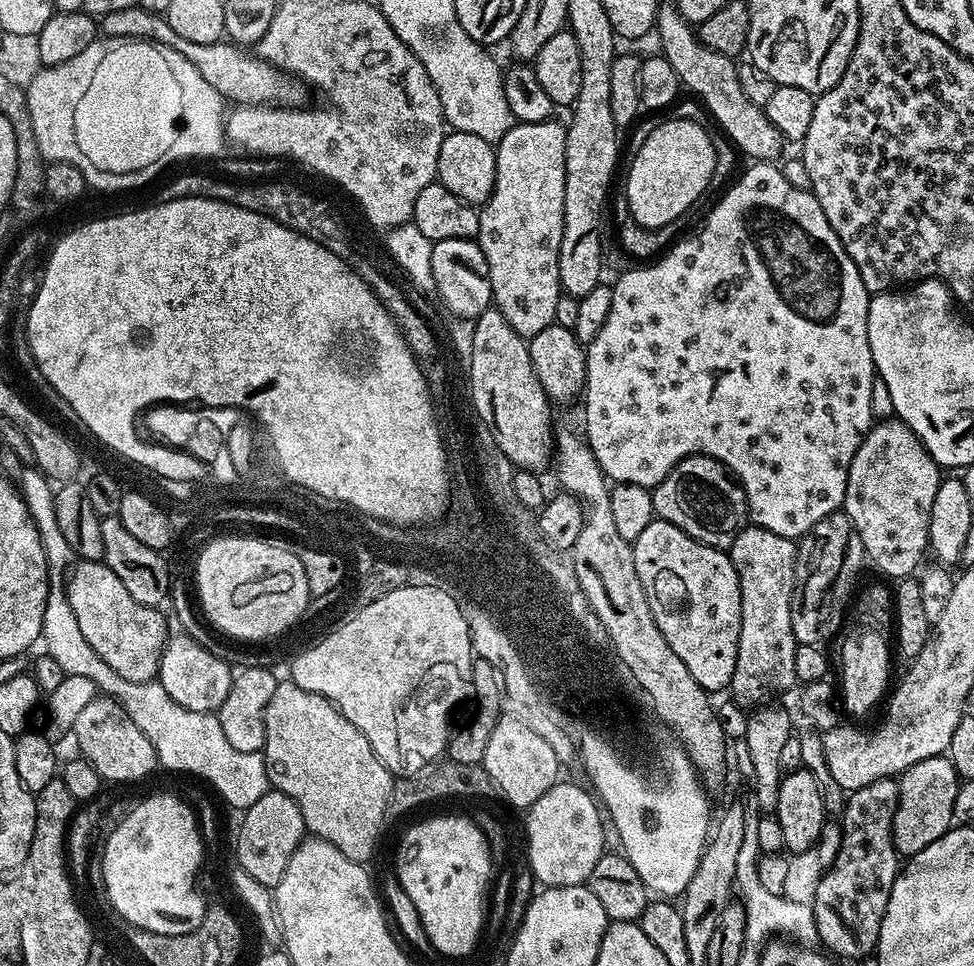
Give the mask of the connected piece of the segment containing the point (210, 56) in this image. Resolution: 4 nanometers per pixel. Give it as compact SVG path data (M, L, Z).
M134 7L130 9L117 10L113 13L99 17L98 28L105 37L113 36L114 38L134 38L135 40L150 40L154 44L161 44L170 50L178 50L178 54L182 54L182 58L186 58L186 62L190 62L194 66L194 70L198 70L198 74L202 74L202 78L206 78L206 82L210 82L210 86L214 86L214 90L218 90L218 94L227 101L236 104L271 104L281 108L297 108L305 103L304 100L310 93L309 87L302 80L288 75L286 72L275 68L270 62L261 60L255 54L249 54L241 47L231 42L221 42L219 44L203 44L202 42L186 42L186 38L181 38L170 26L170 22L163 15L151 12L142 7Z

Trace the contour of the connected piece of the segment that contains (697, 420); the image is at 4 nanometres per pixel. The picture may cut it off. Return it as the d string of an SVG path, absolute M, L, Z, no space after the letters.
M752 162L749 165L749 168L737 178L736 185L713 206L712 213L705 218L700 232L698 228L691 234L685 235L659 258L653 259L643 266L632 266L636 268L622 273L617 280L614 280L612 297L610 298L610 314L606 314L606 322L602 322L602 330L598 330L598 338L594 338L586 345L586 378L584 379L584 391L582 393L584 428L582 427L582 432L588 441L594 458L598 462L598 466L604 471L609 481L617 484L633 484L651 490L655 488L658 482L662 482L662 478L666 478L666 474L670 474L672 467L680 460L684 460L688 456L714 457L719 464L723 464L732 473L740 487L743 488L751 523L755 527L771 530L774 534L782 534L782 538L796 540L811 532L812 527L816 524L825 523L829 519L827 516L835 508L837 511L843 505L850 462L854 462L854 454L858 454L858 446L862 446L866 434L874 423L872 407L870 406L870 394L874 390L874 382L878 377L874 366L874 358L870 354L870 338L866 338L866 314L868 313L870 293L867 286L862 282L858 266L852 261L850 254L846 254L838 234L834 234L834 230L830 230L830 222L826 222L826 214L822 214L822 206L818 206L816 197L812 195L811 191L798 190L794 186L790 186L790 182L786 182L783 171L775 163Z

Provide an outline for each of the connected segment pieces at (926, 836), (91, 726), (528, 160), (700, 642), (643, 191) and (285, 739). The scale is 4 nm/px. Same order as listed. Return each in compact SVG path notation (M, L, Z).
M943 755L926 758L910 766L900 773L898 779L900 793L892 819L892 837L897 853L901 857L910 858L926 850L930 842L938 842L938 838L942 838L942 834L946 834L953 827L958 777L952 761L947 755Z
M97 694L92 701L78 713L77 721L71 728L71 735L76 735L76 744L80 747L79 755L94 770L98 770L101 781L113 780L116 784L132 784L135 780L144 780L155 768L158 768L156 751L150 746L150 738L138 730L134 718L130 718L124 705L111 696Z
M553 118L542 122L530 122L529 124L513 123L512 128L495 145L496 149L496 185L490 194L490 198L480 208L480 225L475 241L479 244L482 254L486 254L486 266L490 266L490 286L492 287L492 299L498 305L501 312L514 326L519 336L530 338L546 326L554 322L554 310L558 307L558 298L562 295L560 287L560 275L558 274L558 254L562 246L562 226L564 225L564 191L566 190L566 134L567 127L559 124L559 119Z
M659 518L650 522L642 534L632 544L634 554L634 570L638 570L638 582L642 582L642 590L646 590L646 602L650 602L650 614L654 614L654 622L658 622L658 630L662 630L662 638L670 642L670 650L686 662L686 670L694 674L694 678L716 694L719 688L727 689L734 678L734 662L738 662L738 634L742 618L742 602L738 574L732 565L732 557L727 551L699 544L690 538L678 526Z
M664 120L657 128L652 128L648 132L648 137L640 144L640 149L632 156L632 165L628 168L628 181L624 184L624 196L628 199L627 215L634 222L638 222L647 228L661 228L670 222L674 222L674 218L685 215L689 211L688 207L703 194L708 188L708 183L712 180L712 175L716 172L716 148L712 145L712 140L708 137L708 132L700 124L695 124L692 120Z
M291 682L277 683L264 719L264 765L269 785L294 798L302 810L305 829L320 840L330 842L348 860L367 865L376 852L380 827L386 821L388 799L394 787L393 773L374 754L366 738L325 696L302 690Z

